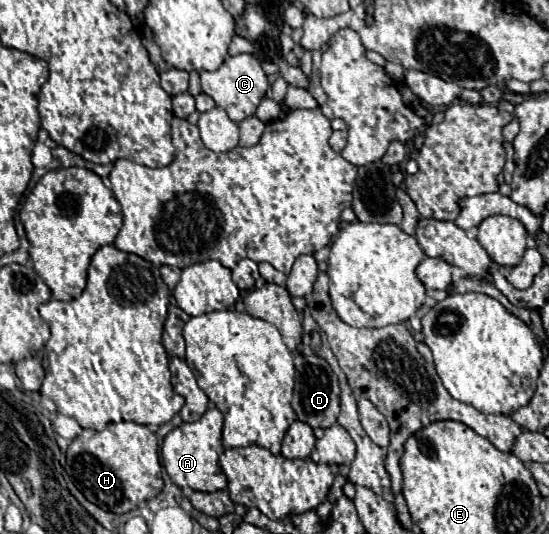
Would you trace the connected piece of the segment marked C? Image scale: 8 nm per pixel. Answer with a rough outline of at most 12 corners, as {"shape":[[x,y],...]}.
{"shape":[[252,54],[200,72],[202,92],[230,120],[252,116],[268,90]]}

